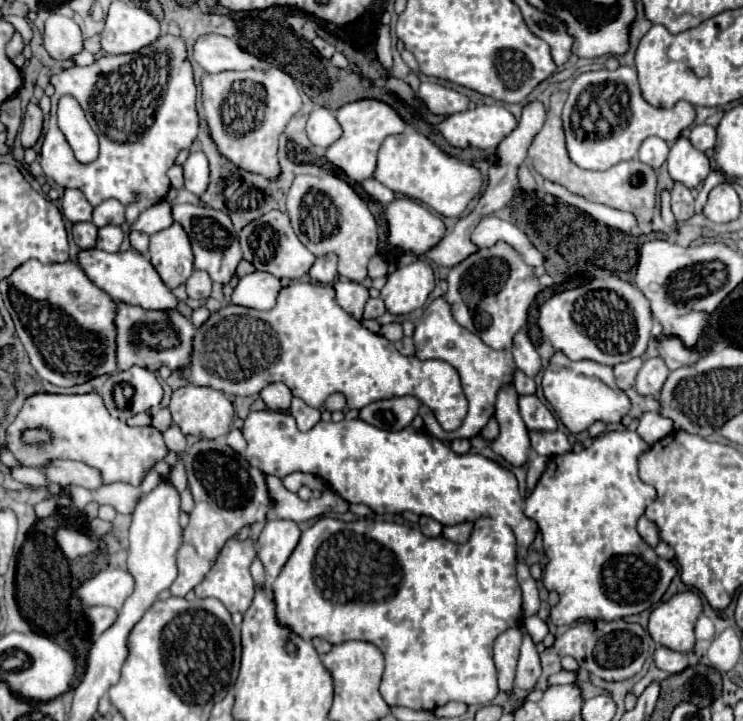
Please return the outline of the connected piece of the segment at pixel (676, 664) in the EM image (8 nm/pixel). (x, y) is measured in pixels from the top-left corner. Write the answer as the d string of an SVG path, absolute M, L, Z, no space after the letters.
M656 646L654 662L656 662L656 666L658 666L660 670L666 670L666 672L670 672L670 674L682 672L684 668L690 666L690 662L688 662L688 654L670 650L670 648L666 648L666 646Z

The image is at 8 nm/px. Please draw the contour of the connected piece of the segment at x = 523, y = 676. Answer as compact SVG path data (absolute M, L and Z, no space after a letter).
M524 636L522 648L520 648L520 660L518 660L518 668L516 668L516 686L522 690L532 690L536 680L540 676L540 658L536 652L534 642L530 640L530 636Z

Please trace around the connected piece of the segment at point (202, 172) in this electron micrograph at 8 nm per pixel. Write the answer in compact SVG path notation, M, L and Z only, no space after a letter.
M190 152L188 160L182 164L184 188L202 196L208 186L208 160L204 152Z

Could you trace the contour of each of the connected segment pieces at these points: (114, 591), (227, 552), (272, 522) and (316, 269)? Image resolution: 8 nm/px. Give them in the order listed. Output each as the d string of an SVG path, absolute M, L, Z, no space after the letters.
M106 568L78 588L84 606L110 606L120 610L134 592L134 578L126 570Z
M234 538L228 540L222 548L222 552L218 554L216 564L212 566L212 570L204 576L204 580L194 588L198 598L218 598L226 610L230 610L230 614L234 612L246 612L252 598L254 598L254 580L250 576L250 564L254 560L256 552L254 552L254 544L250 540L244 542L236 542Z
M270 518L258 538L258 556L266 568L268 576L278 576L300 542L300 526L294 520Z
M326 254L316 258L314 266L310 268L310 278L314 282L334 282L336 280L336 256L334 254Z

